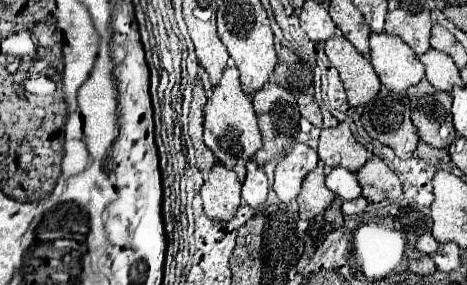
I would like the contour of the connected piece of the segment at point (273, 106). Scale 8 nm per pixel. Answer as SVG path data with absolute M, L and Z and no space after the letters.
M266 83L254 95L254 109L256 109L256 115L258 115L260 133L262 133L262 149L256 153L256 163L260 167L264 167L264 163L268 163L276 155L284 153L290 147L290 141L296 139L300 113L298 113L298 103L296 103L294 95L290 91L286 91L284 87L276 85L276 83Z

